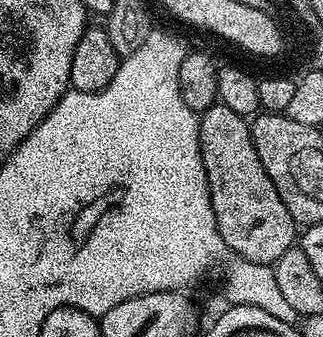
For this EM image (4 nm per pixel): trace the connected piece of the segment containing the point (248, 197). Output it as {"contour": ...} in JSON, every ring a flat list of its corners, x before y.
{"contour":[[219,102,209,106,205,112,199,113,199,118,202,166,206,166,206,178,210,186,210,198,214,206,214,218,218,222,221,245,229,253,238,255,251,264,275,265,276,260,282,258,282,254,286,254,286,250,290,250,297,243,298,225,292,219,290,210,286,210,286,202,282,202,278,190,274,190,270,174,266,174,266,169,262,167,258,150,254,150,249,121,234,114,230,106]]}

